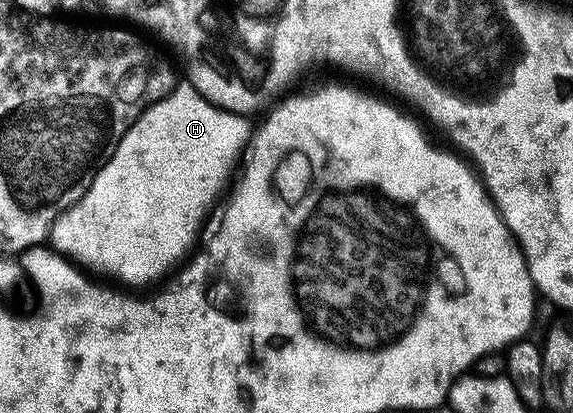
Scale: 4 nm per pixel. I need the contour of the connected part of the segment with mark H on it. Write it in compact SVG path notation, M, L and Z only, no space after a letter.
M177 83L171 94L151 104L133 122L86 194L52 223L51 247L93 277L109 276L120 284L129 284L132 290L162 279L171 268L179 269L189 259L192 240L199 238L208 211L220 195L225 195L224 187L228 179L230 184L236 163L238 168L249 147L254 128L248 123L247 116L215 108L192 84Z

